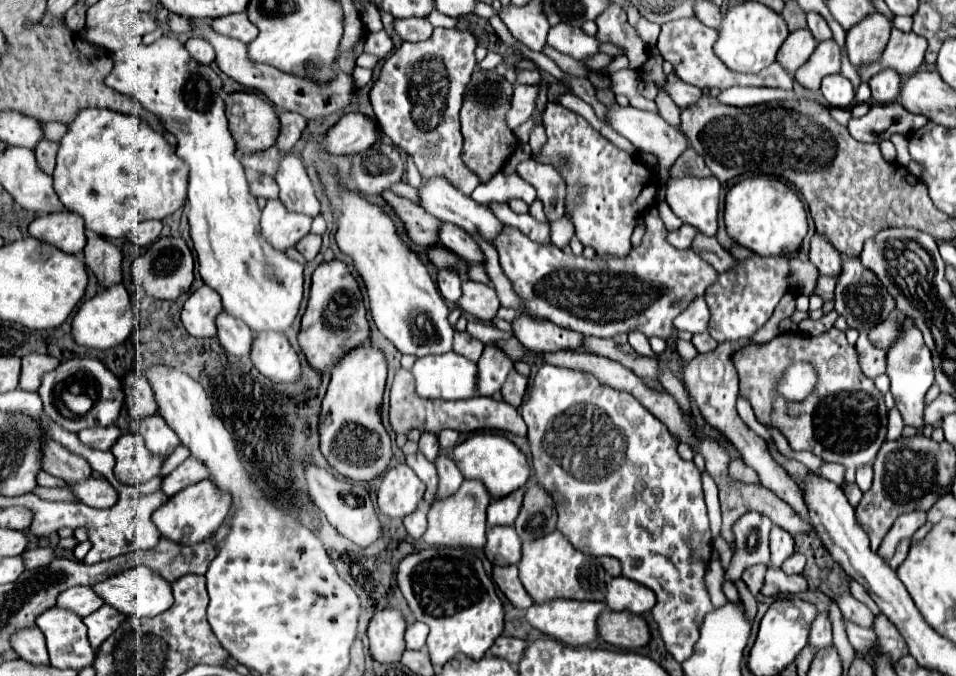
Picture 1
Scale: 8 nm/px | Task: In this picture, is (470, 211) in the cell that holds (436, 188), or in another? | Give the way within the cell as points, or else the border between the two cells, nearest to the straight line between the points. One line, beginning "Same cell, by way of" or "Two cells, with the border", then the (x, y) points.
Same cell, by way of (448, 202)

